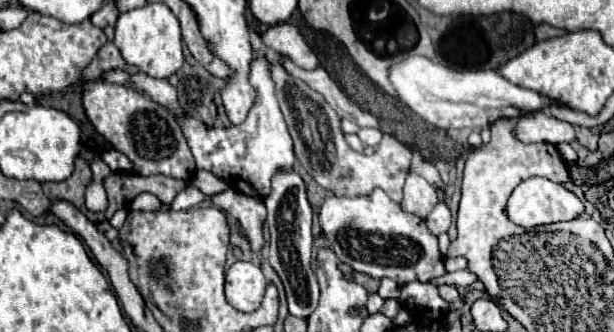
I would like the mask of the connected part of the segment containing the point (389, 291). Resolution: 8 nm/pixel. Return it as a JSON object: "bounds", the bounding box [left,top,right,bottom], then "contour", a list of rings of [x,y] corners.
{"bounds":[378,280,400,300],"contour":[[[380,280],[380,288],[378,294],[388,300],[388,298],[398,298],[400,296],[400,286],[394,280]]]}

